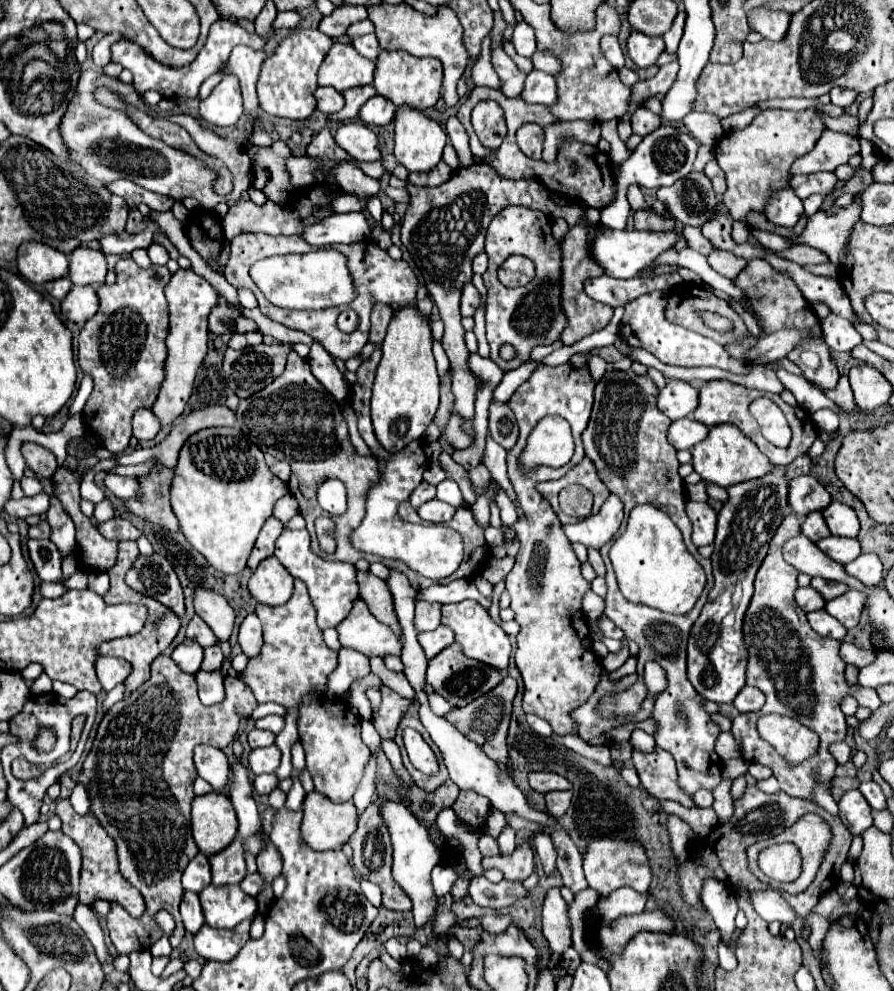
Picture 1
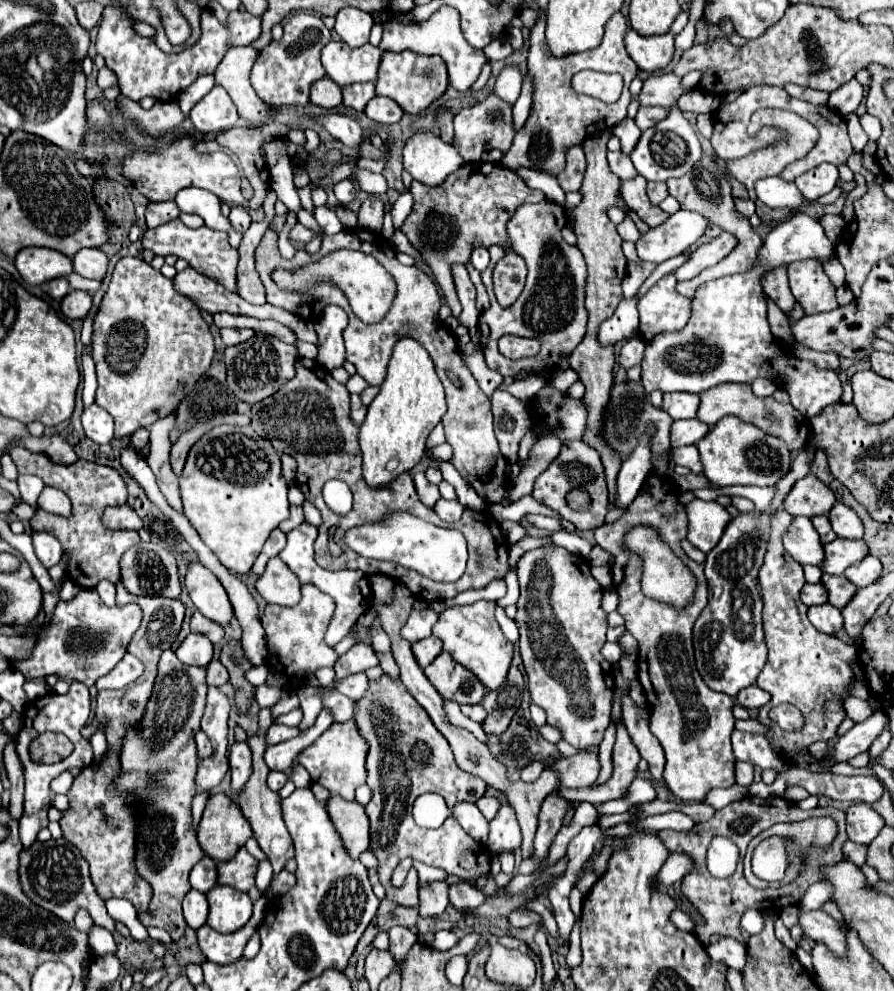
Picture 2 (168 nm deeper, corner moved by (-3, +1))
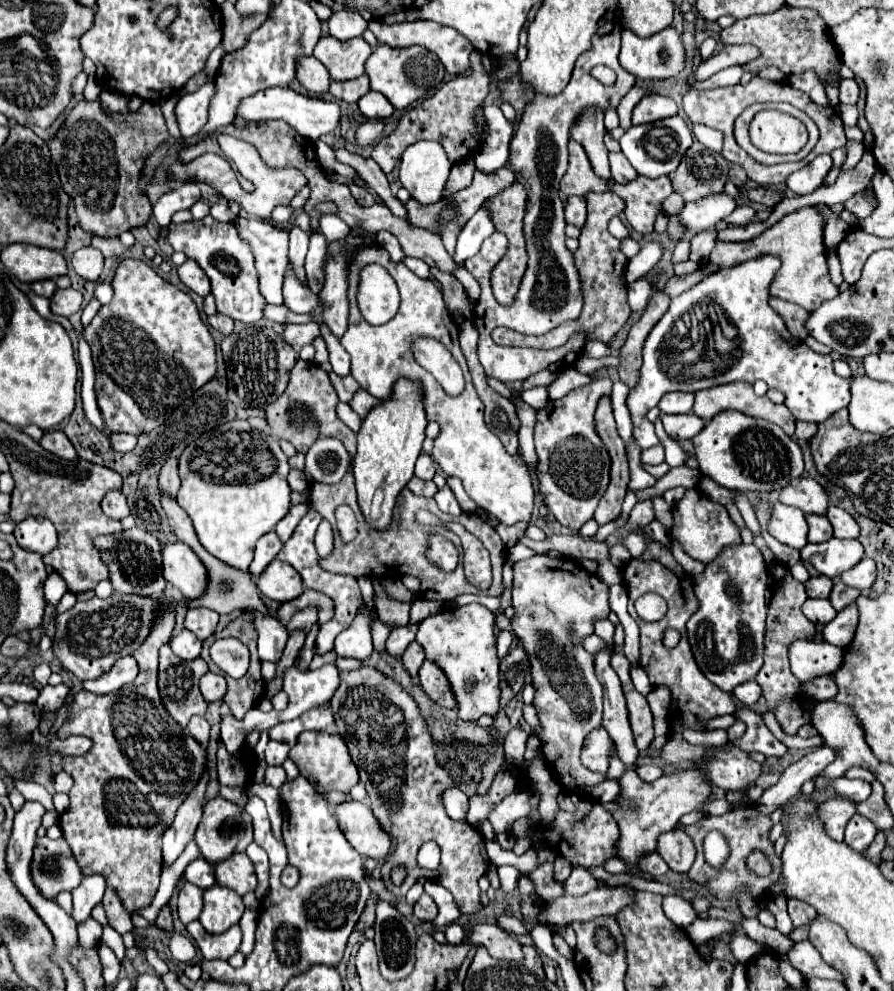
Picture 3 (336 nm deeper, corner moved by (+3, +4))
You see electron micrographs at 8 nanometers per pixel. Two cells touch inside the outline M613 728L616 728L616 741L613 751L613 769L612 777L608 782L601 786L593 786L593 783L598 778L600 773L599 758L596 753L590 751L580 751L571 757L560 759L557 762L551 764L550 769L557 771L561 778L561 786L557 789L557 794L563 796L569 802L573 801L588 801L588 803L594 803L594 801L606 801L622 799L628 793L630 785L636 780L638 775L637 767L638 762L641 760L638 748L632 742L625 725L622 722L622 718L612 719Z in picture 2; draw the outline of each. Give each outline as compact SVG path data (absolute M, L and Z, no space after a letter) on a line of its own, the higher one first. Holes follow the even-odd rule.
M622 718L612 719L613 728L616 728L616 741L613 751L612 777L601 786L588 788L563 788L557 789L557 794L569 802L573 801L606 801L622 799L628 793L630 785L638 775L638 762L641 760L638 748L632 742Z
M583 750L554 762L548 768L558 772L563 788L588 788L593 786L599 776L598 761L596 753Z

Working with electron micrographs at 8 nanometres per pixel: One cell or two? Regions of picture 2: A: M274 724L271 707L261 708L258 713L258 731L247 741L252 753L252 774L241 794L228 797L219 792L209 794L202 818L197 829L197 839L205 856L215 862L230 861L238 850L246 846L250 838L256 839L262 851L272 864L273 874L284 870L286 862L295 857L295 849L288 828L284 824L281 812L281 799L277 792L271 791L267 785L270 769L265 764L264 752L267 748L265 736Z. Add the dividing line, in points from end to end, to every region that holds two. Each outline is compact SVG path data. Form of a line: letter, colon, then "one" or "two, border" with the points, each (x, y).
A: two, border (233, 797), (232, 799), (241, 810), (241, 814), (249, 823), (253, 837)

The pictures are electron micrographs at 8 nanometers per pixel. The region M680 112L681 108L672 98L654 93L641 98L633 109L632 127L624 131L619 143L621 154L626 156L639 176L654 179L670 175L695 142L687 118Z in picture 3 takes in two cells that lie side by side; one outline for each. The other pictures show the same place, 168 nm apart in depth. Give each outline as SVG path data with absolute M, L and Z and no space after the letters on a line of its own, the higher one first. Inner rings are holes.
M651 94L644 96L632 111L632 125L651 124L669 116L680 114L679 108L672 98L666 95Z
M680 113L669 118L651 122L651 124L632 125L624 131L619 140L621 154L626 156L627 161L634 167L635 173L645 178L658 178L670 175L678 168L682 157L695 142L692 129L686 121L686 116Z

